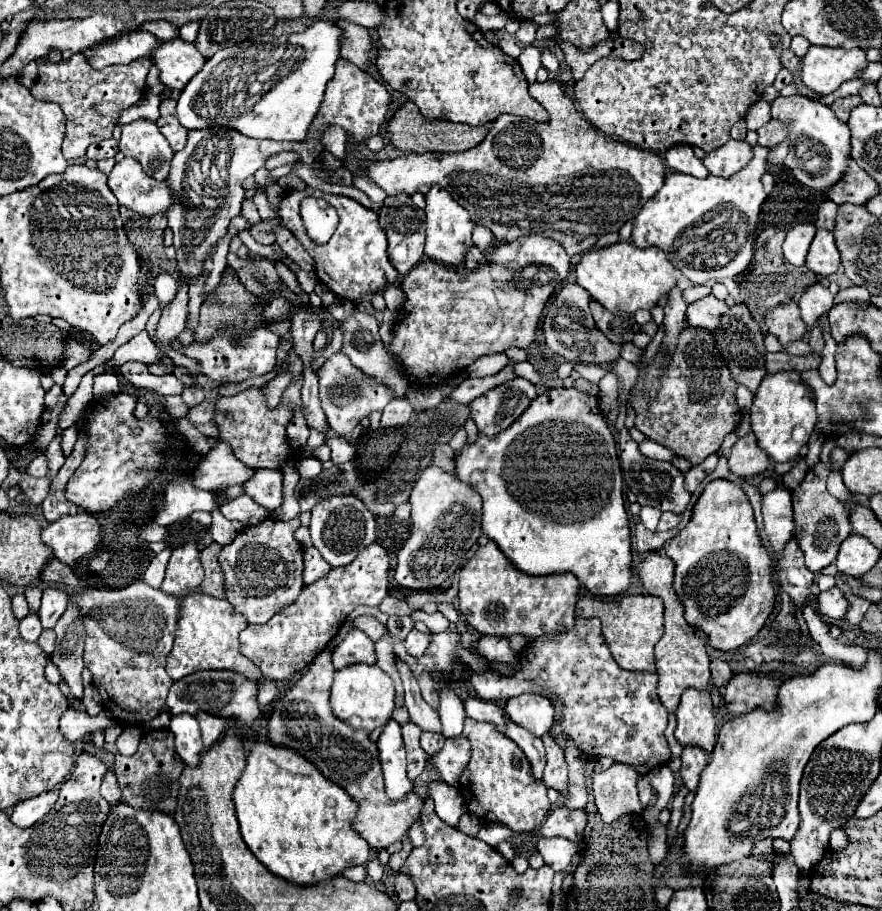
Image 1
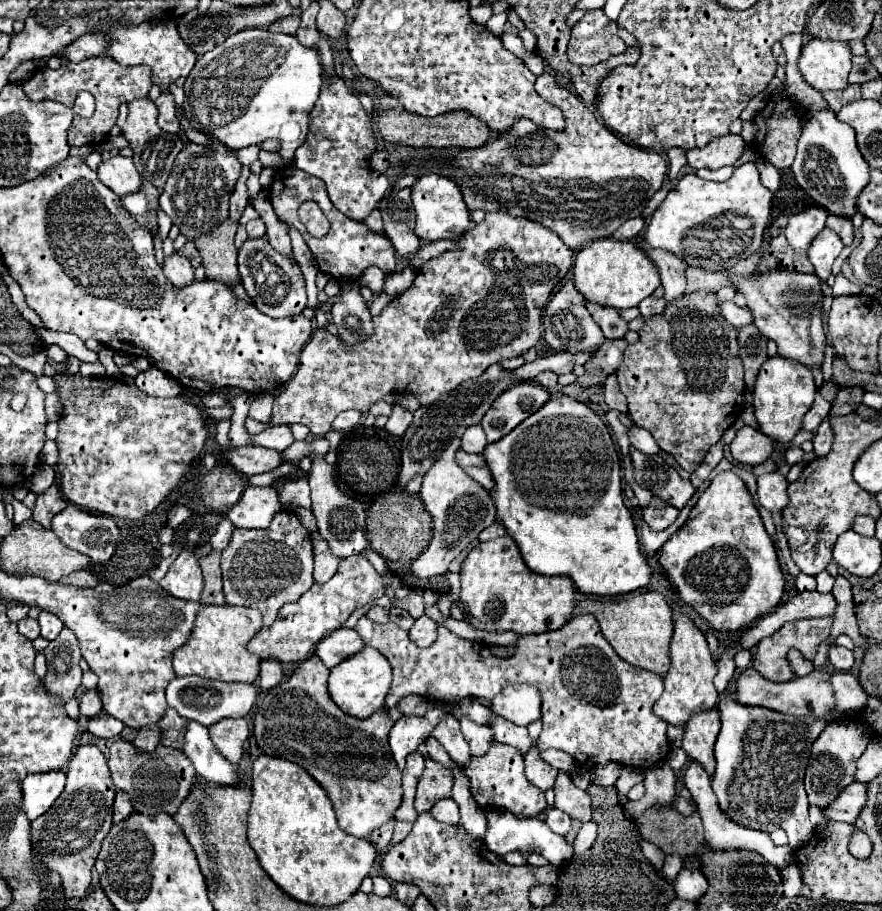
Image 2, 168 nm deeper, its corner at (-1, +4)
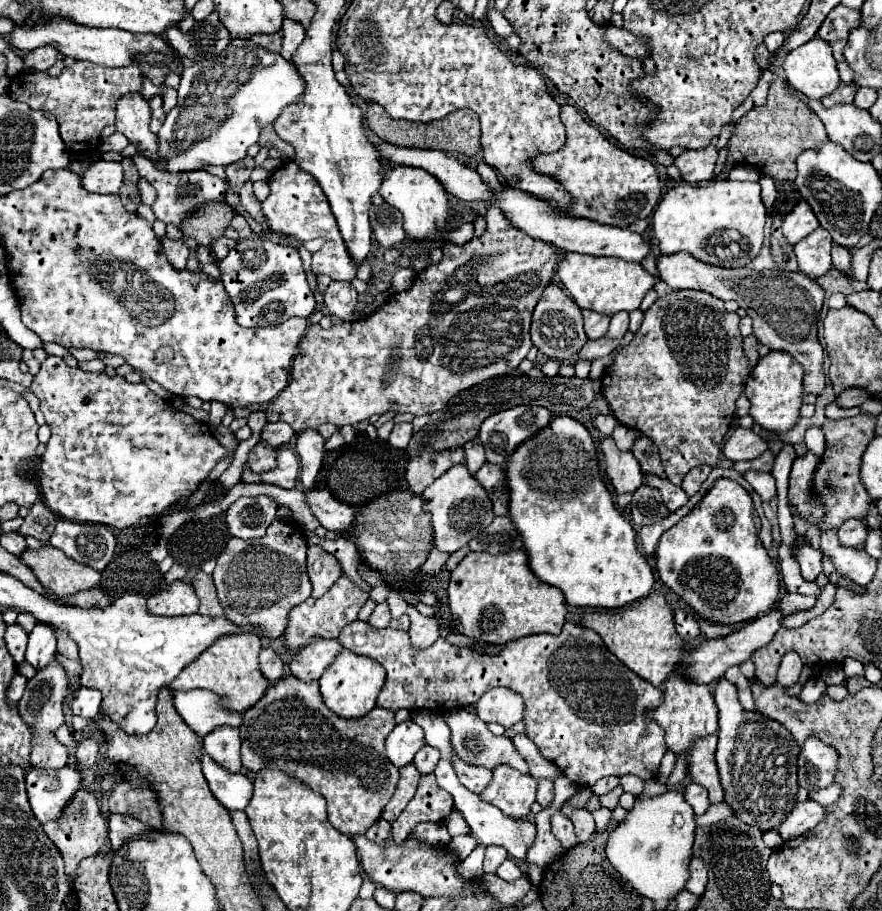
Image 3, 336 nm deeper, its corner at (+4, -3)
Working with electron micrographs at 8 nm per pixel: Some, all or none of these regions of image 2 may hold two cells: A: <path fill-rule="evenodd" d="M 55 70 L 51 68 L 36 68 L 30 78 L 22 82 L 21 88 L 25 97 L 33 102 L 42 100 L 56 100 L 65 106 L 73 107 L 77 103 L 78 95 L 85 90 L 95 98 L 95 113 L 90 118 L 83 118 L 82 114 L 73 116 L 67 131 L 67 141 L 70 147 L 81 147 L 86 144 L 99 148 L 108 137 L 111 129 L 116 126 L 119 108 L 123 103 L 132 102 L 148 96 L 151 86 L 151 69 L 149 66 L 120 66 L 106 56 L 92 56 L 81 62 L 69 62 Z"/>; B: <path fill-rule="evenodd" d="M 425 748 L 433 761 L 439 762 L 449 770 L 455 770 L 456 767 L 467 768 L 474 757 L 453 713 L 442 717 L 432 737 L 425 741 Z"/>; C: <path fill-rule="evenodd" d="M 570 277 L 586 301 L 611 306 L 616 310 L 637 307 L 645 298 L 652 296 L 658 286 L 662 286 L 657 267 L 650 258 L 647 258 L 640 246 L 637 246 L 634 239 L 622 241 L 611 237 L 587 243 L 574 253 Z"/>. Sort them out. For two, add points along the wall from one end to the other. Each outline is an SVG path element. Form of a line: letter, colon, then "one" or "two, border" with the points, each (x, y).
A: one
B: two, border (431, 737), (444, 748), (456, 766)
C: one

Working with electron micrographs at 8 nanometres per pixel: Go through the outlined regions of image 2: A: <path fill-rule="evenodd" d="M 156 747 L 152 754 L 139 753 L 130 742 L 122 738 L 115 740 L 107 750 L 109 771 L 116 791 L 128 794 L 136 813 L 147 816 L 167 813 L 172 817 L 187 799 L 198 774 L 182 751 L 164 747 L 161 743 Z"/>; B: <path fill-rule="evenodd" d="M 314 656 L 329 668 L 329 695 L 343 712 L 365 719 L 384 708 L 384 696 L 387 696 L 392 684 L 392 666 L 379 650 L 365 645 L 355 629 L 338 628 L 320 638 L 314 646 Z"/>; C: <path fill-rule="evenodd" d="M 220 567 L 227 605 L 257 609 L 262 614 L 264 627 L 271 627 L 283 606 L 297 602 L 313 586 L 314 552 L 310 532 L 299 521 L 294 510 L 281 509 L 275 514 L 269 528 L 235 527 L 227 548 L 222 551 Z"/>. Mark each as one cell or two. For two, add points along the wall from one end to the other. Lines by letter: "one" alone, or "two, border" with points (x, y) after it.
A: one
B: two, border (365, 646), (345, 657), (330, 670)
C: one

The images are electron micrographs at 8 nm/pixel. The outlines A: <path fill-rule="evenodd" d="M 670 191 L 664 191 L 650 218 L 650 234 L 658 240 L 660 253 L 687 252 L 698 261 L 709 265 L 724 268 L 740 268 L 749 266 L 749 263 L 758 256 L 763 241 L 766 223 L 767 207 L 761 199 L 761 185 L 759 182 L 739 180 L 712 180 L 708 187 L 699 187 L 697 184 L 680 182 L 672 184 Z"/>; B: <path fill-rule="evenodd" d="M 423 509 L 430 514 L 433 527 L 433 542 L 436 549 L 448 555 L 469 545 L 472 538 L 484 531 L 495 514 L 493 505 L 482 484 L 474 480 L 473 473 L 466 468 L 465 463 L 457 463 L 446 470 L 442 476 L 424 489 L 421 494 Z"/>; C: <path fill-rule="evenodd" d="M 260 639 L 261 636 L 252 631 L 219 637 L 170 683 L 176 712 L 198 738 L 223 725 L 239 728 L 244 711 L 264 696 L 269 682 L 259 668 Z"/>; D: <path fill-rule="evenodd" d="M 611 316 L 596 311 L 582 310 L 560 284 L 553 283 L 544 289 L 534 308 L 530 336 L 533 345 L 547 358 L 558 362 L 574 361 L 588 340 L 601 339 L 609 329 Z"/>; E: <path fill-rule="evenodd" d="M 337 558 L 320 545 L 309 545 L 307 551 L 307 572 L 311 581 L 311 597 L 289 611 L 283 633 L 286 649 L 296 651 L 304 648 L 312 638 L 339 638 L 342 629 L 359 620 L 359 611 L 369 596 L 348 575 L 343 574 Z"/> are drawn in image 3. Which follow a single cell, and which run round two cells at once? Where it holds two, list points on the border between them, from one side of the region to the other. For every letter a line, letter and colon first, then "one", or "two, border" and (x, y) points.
A: one
B: one
C: two, border (173, 691), (206, 688), (215, 692), (227, 707), (241, 714)
D: two, border (583, 310), (583, 328), (585, 335), (589, 339)
E: two, border (342, 573), (323, 594), (318, 597), (311, 597)

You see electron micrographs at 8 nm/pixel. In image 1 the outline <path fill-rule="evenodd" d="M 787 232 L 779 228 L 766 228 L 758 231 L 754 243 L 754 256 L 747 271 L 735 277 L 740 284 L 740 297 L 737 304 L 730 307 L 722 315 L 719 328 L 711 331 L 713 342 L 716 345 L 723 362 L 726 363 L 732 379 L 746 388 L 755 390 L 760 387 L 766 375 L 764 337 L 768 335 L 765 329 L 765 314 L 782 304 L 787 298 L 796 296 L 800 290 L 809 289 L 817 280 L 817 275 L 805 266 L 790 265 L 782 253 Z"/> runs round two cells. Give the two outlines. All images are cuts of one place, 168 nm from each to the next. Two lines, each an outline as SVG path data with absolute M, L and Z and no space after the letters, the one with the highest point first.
M766 228L758 231L754 243L754 256L751 265L747 271L740 273L735 277L735 281L740 284L741 304L745 304L750 310L752 318L760 327L763 337L768 335L765 329L765 314L774 309L778 304L782 304L787 298L796 296L800 290L809 289L817 280L817 275L805 266L790 265L782 253L782 244L784 243L787 232L779 228Z
M738 302L730 307L726 314L722 315L719 328L711 331L713 342L716 345L723 362L726 363L732 379L746 388L755 390L760 387L762 379L766 375L765 355L766 348L763 333L750 310L745 304Z

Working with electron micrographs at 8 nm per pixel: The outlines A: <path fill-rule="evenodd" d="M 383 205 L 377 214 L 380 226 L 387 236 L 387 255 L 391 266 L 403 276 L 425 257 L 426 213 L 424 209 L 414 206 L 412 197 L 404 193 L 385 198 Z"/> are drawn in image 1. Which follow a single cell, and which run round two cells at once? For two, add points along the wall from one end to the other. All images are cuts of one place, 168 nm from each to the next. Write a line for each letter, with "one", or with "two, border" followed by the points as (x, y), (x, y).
A: one

